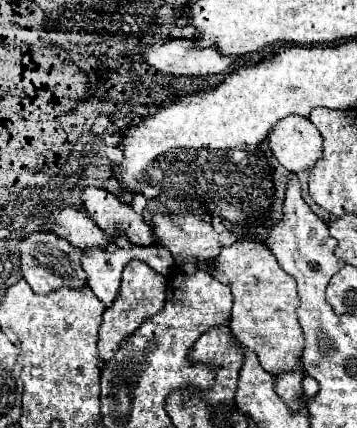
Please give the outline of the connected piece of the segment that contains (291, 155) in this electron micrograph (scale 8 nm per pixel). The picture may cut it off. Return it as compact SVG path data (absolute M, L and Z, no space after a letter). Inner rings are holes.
M302 116L280 120L266 138L272 154L288 172L310 170L322 158L322 136L316 126Z

